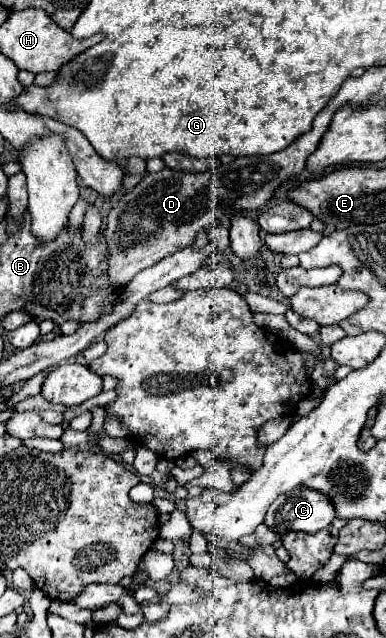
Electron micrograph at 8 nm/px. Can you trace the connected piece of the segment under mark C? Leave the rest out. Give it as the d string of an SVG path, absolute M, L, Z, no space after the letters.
M297 487L289 493L279 495L267 515L265 525L273 527L279 535L289 531L303 531L303 533L317 533L333 523L337 517L335 505L329 495L309 489Z

